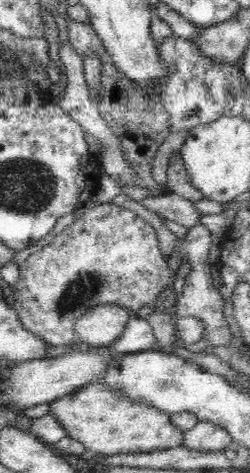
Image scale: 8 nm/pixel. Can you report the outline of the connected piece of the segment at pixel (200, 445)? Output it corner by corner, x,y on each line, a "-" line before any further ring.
199,421
192,429
184,431
182,446
198,451
223,450
232,442
226,430
210,421

